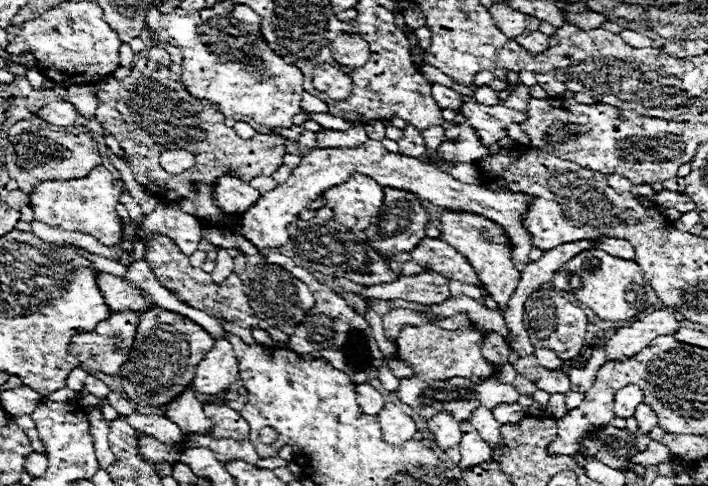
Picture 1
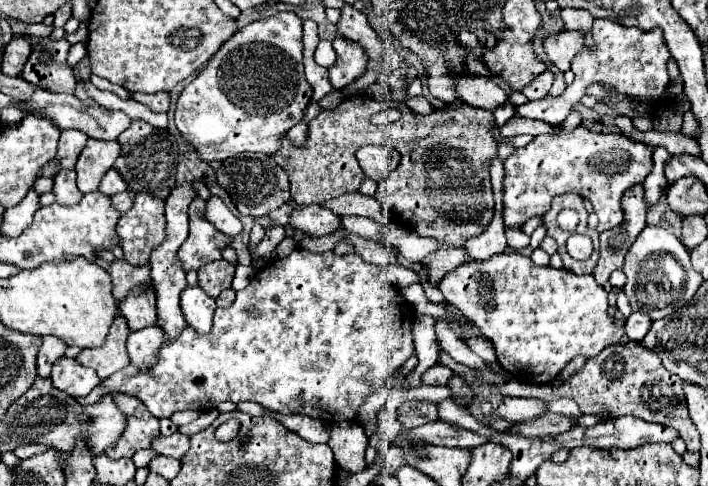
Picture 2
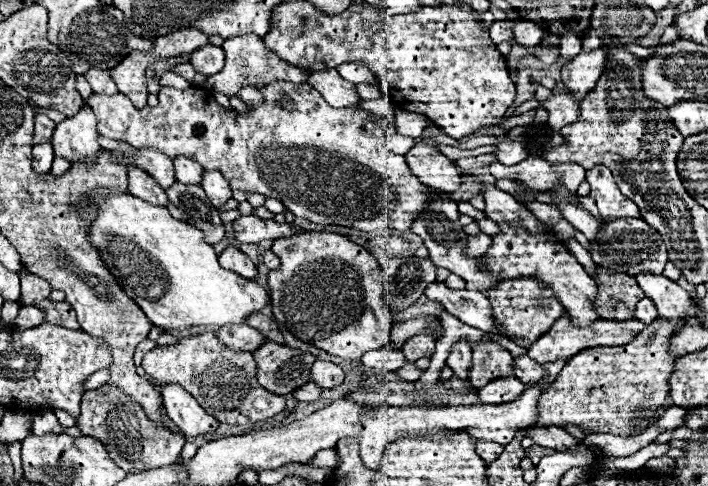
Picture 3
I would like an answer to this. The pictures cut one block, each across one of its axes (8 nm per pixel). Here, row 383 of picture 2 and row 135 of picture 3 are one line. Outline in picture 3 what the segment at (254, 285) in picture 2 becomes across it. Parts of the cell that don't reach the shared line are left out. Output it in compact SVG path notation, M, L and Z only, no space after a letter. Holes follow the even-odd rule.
M274 80L272 84L266 84L262 88L258 88L262 94L264 94L264 102L260 106L248 106L248 112L246 114L238 114L236 110L226 110L224 106L220 106L212 96L206 98L206 88L186 88L186 90L178 90L178 88L170 88L170 86L164 86L160 90L160 102L158 106L144 106L144 108L134 108L130 98L128 96L122 96L122 94L114 94L114 96L90 96L86 102L88 106L92 108L92 112L96 114L96 120L98 120L98 134L100 136L108 136L108 138L114 138L114 140L128 140L130 144L136 144L136 146L152 146L160 152L166 152L166 156L174 158L174 156L186 156L194 162L198 162L202 168L206 170L218 170L222 172L222 176L230 182L230 188L232 190L242 190L246 194L250 192L258 192L262 196L272 196L272 198L278 198L286 208L290 208L290 212L294 216L300 216L300 218L308 218L310 222L316 222L320 226L346 226L346 228L358 228L362 232L384 232L384 234L404 234L404 232L410 232L410 226L412 222L416 220L416 216L420 216L424 212L424 208L434 200L434 196L438 196L440 192L428 188L426 184L422 184L418 180L418 176L412 174L412 170L408 168L406 164L406 158L404 156L398 156L394 152L390 152L384 144L382 144L382 136L384 136L384 130L382 126L378 124L378 116L362 110L362 108L332 108L322 96L318 90L314 90L312 86L308 84L292 84L292 82L284 82L284 80ZM280 94L286 94L294 100L294 110L288 112L284 108L280 108L276 104L278 96Z

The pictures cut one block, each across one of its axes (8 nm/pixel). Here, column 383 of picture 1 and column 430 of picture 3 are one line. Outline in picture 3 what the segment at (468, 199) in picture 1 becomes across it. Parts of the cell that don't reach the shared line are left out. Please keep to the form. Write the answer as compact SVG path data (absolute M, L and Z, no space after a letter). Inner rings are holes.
M416 142L414 148L406 154L408 166L412 166L412 172L424 180L430 188L442 190L442 192L454 192L458 190L462 182L462 174L454 166L452 160L448 160L436 146Z

